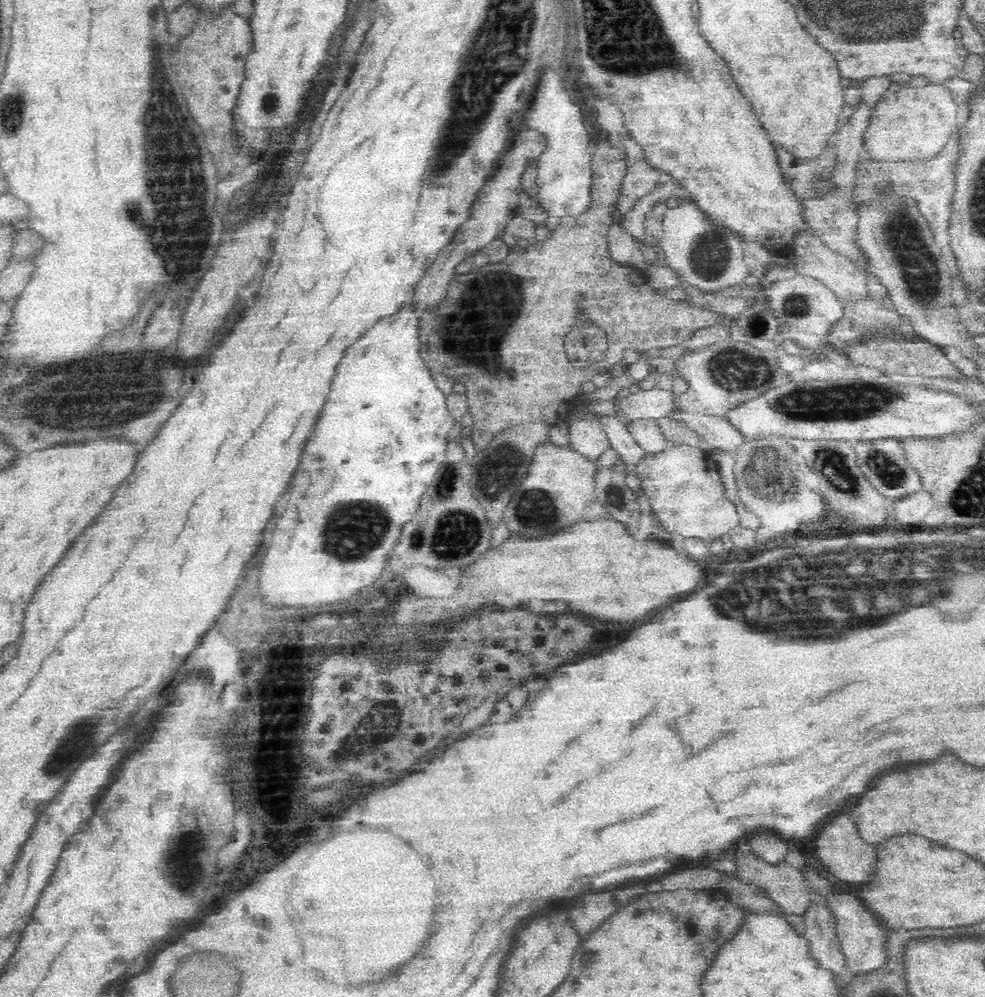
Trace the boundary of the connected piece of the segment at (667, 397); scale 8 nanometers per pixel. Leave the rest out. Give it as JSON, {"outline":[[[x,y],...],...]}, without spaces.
{"outline":[[[654,386],[651,390],[635,388],[626,398],[616,400],[618,416],[628,422],[634,419],[670,417],[678,409],[672,389]]]}

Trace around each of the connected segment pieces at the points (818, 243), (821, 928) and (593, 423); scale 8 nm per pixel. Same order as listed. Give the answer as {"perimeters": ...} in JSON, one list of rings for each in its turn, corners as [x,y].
{"perimeters":[[[[802,227],[796,232],[791,244],[795,257],[793,264],[795,264],[795,268],[798,268],[800,274],[808,274],[808,276],[814,276],[820,280],[836,293],[837,298],[843,304],[866,298],[868,295],[866,277],[855,269],[854,261],[831,249],[824,241],[818,239],[812,230]]],[[[824,900],[812,901],[803,914],[809,951],[820,968],[829,970],[836,979],[845,972],[845,956],[841,954],[839,939],[834,934],[835,921],[825,907]]],[[[590,416],[569,424],[568,440],[570,447],[593,461],[611,448],[602,425]]]]}

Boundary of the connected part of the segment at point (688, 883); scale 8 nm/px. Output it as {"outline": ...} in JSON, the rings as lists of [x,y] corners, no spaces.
{"outline":[[[686,868],[672,874],[664,874],[660,880],[664,891],[694,889],[706,891],[717,886],[722,872],[710,868]]]}

